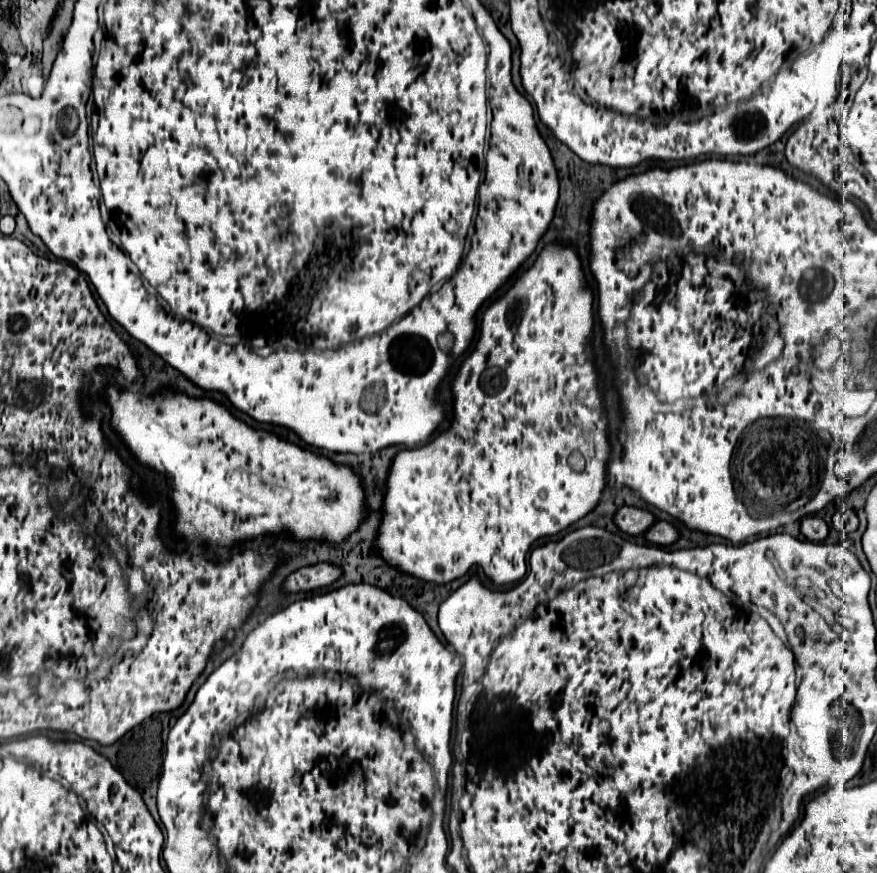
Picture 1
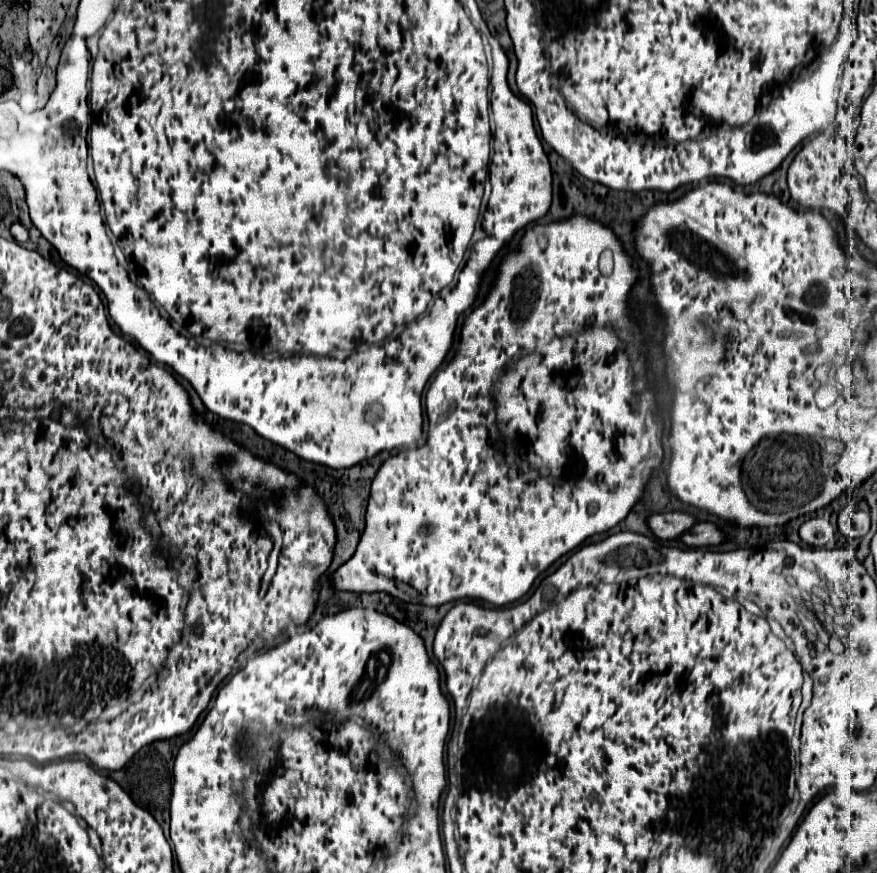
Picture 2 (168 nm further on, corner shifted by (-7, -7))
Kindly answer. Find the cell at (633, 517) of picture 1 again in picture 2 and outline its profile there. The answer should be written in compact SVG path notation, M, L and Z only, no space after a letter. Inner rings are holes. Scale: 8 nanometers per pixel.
M667 512L667 514L655 514L649 518L649 526L653 534L661 540L675 540L681 534L685 534L693 524L697 522L695 516L687 512Z

